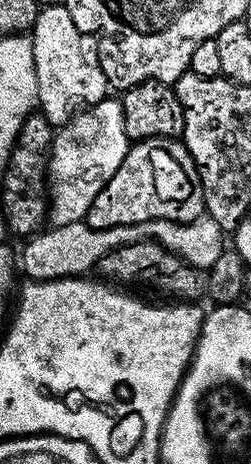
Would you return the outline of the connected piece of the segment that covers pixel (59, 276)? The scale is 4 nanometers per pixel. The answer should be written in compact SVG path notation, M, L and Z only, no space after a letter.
M208 214L184 224L178 220L148 220L127 226L114 228L93 228L84 222L67 226L46 227L44 230L28 237L24 241L25 249L19 252L19 268L31 280L64 280L81 278L88 270L96 269L99 258L119 246L127 246L131 242L154 240L168 252L183 258L191 266L208 269L215 266L219 254L227 247L226 233L222 232L219 222L212 220Z

